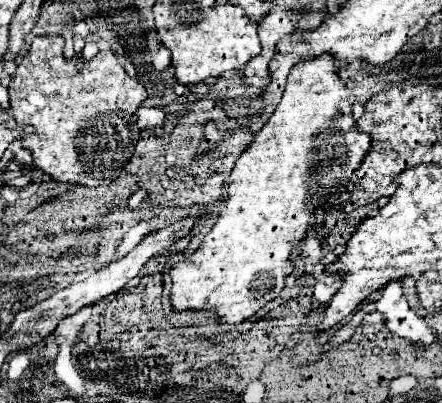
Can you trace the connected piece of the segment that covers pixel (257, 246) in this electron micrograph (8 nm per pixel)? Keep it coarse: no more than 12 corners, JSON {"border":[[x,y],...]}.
{"border":[[328,55],[290,71],[172,269],[220,333],[336,227],[368,135]]}

